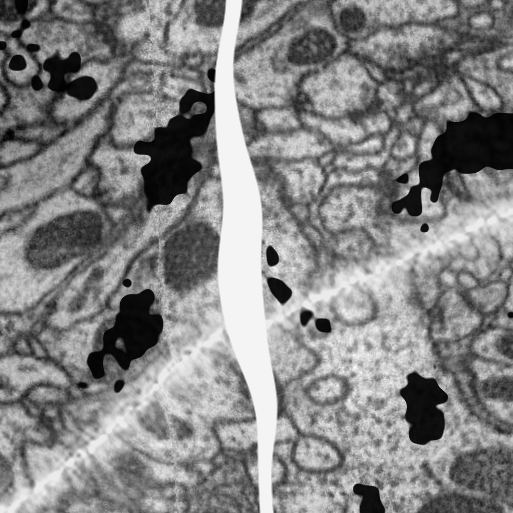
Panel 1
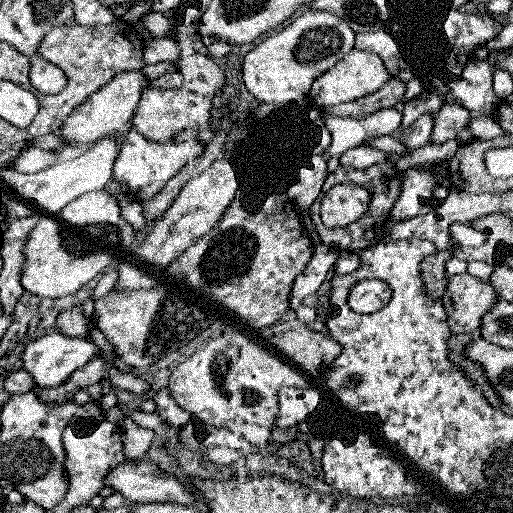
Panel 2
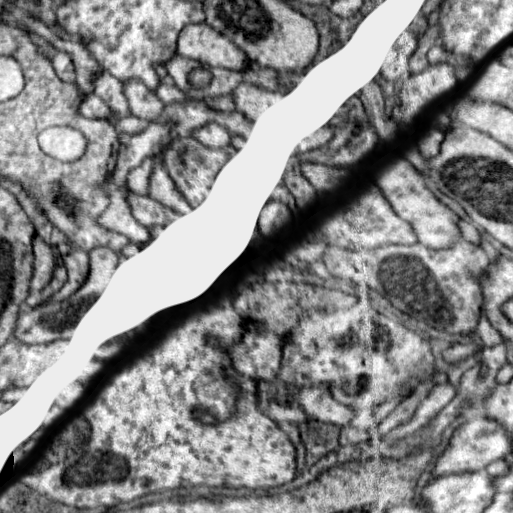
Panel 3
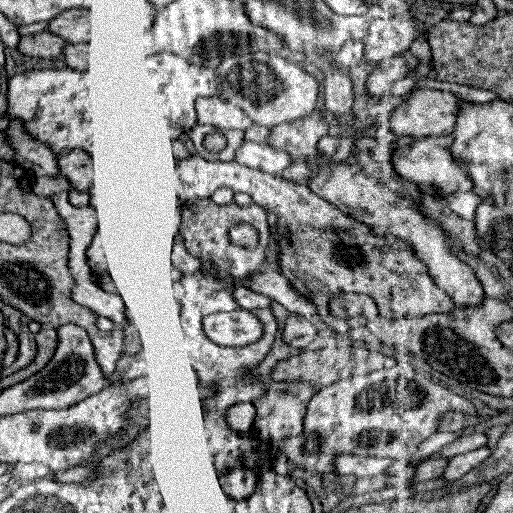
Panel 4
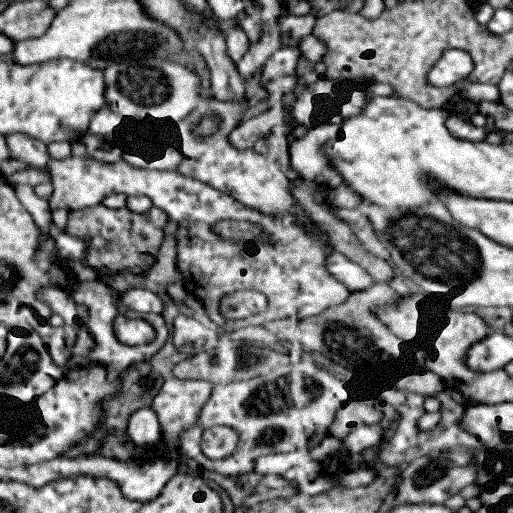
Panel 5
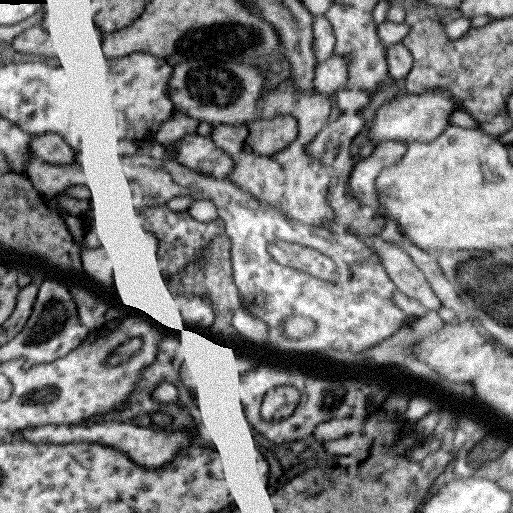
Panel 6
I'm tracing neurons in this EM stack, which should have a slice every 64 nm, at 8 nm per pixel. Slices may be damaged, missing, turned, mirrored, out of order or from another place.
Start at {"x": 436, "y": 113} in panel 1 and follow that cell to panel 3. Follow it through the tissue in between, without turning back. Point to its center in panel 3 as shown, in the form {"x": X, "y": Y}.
{"x": 88, "y": 68}

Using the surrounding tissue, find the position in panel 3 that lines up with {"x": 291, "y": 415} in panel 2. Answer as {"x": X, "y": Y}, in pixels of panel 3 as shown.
{"x": 323, "y": 408}

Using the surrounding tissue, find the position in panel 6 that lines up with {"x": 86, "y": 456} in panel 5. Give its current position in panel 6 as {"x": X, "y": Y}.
{"x": 95, "y": 421}

